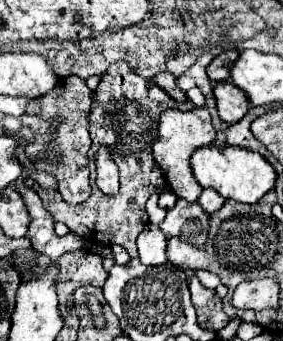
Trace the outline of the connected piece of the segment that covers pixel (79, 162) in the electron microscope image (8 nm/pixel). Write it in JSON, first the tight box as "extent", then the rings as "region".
{"extent":[26,76,92,204],"region":[[[66,76],[58,82],[58,86],[42,96],[42,98],[34,98],[28,108],[26,114],[34,114],[40,116],[46,122],[58,122],[56,132],[52,134],[50,142],[48,142],[48,158],[44,160],[34,160],[32,166],[36,166],[38,162],[44,162],[46,166],[52,166],[52,176],[58,180],[58,190],[62,194],[62,198],[70,204],[80,204],[90,196],[90,168],[88,168],[88,150],[90,150],[90,134],[88,134],[88,114],[90,114],[90,96],[92,90],[84,84],[82,78],[78,76]]]}

